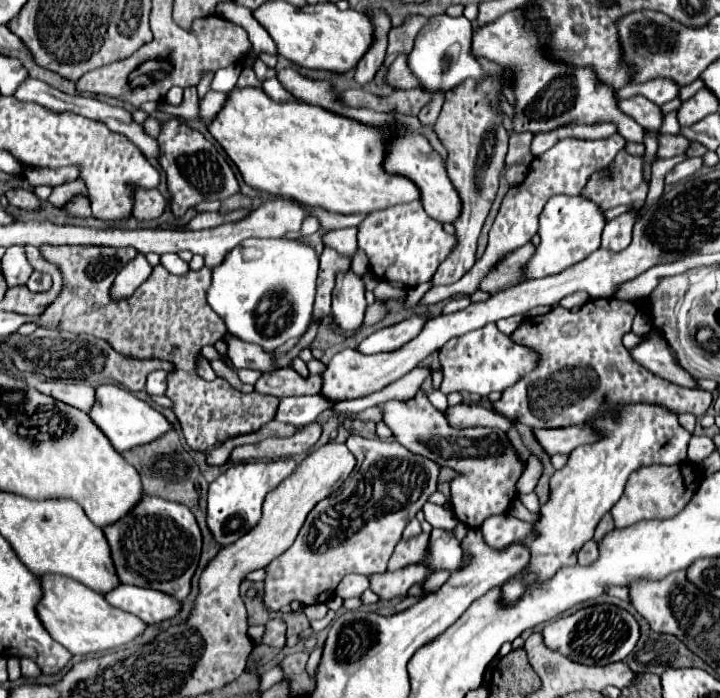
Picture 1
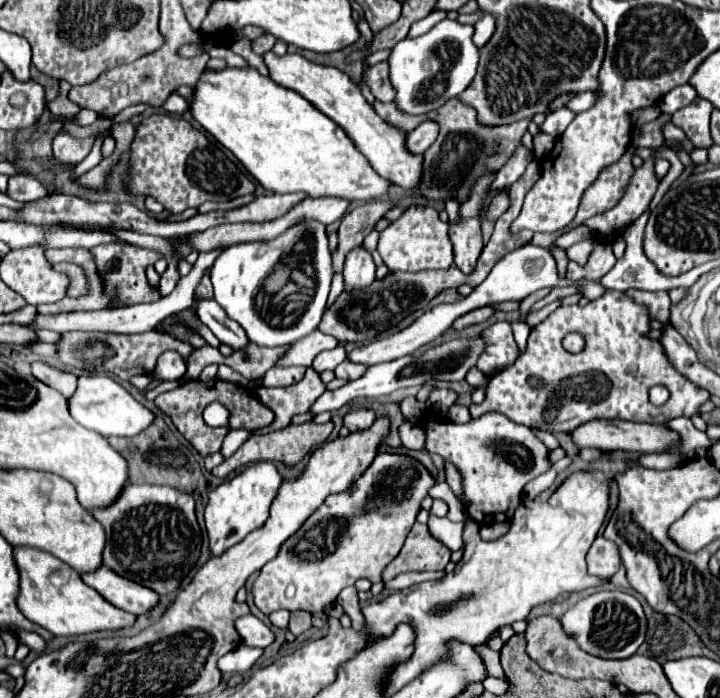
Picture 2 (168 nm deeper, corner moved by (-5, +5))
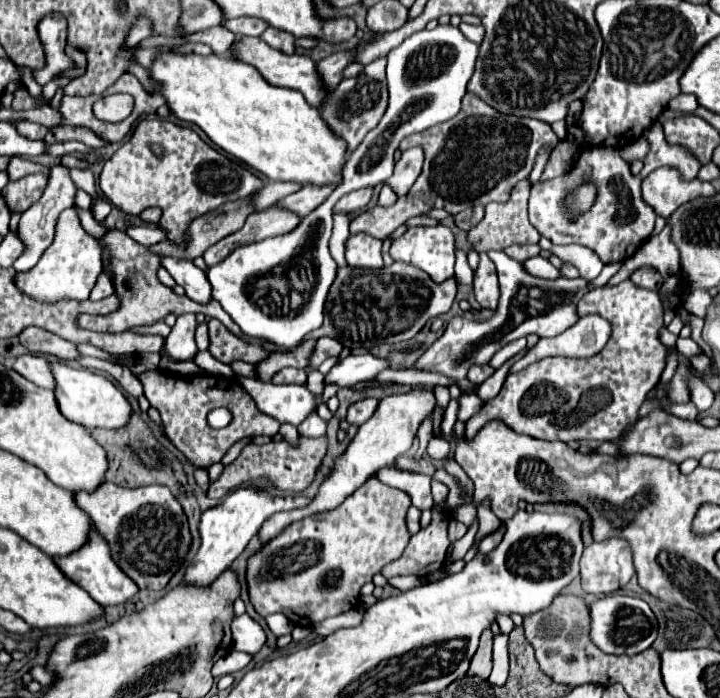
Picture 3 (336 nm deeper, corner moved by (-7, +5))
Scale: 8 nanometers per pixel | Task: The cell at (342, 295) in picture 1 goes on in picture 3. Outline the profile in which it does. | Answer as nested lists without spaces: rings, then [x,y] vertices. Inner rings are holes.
[[[369,233],[349,235],[349,239],[345,243],[347,265],[349,267],[367,267],[367,269],[377,271],[377,267],[383,267],[381,245],[383,245],[383,241],[371,237]]]

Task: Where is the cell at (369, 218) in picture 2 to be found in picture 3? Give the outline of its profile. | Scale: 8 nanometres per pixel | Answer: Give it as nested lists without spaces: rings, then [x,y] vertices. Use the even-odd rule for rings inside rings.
[[[467,93],[461,111],[453,119],[401,141],[401,151],[421,147],[425,153],[419,179],[405,197],[397,199],[395,205],[369,205],[365,211],[357,213],[351,221],[351,233],[365,231],[377,239],[387,239],[399,225],[411,217],[427,213],[429,209],[445,209],[451,215],[457,215],[475,205],[487,205],[493,201],[505,203],[509,201],[511,189],[529,177],[539,151],[543,147],[553,151],[557,143],[559,139],[549,123],[503,115],[477,95]]]

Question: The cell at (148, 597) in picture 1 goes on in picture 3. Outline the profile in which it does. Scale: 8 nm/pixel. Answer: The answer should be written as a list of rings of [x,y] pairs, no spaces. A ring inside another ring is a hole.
[[[91,523],[89,539],[81,547],[81,551],[73,551],[71,555],[65,555],[65,557],[53,557],[53,561],[61,569],[61,573],[69,577],[69,581],[83,587],[99,605],[117,605],[131,599],[137,593],[137,585],[121,571],[121,567],[117,567],[117,563],[113,563],[109,555],[109,545],[97,533],[95,523]]]

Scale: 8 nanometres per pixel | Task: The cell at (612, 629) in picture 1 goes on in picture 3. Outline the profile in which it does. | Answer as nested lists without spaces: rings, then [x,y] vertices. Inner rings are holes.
[[[607,595],[591,603],[589,609],[591,609],[591,639],[605,653],[637,655],[639,651],[649,649],[653,645],[653,639],[657,639],[657,619],[651,607],[639,597]]]

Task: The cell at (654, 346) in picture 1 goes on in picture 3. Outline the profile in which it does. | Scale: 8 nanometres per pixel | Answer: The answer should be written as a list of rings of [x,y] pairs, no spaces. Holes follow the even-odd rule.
[[[677,339],[677,351],[685,357],[693,357],[693,355],[699,355],[701,353],[701,347],[693,341],[693,339]]]

